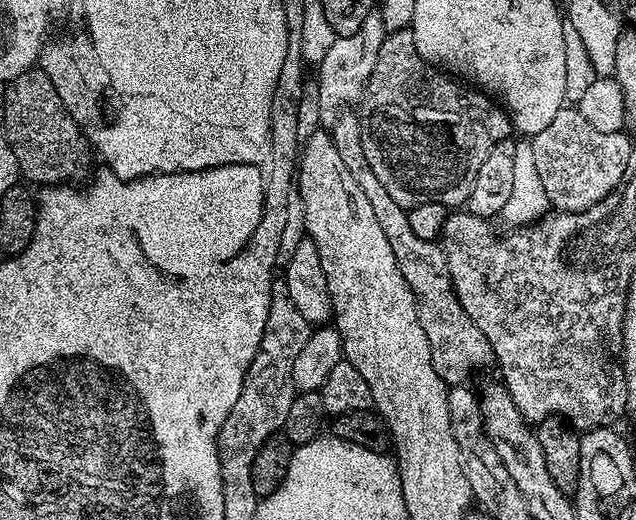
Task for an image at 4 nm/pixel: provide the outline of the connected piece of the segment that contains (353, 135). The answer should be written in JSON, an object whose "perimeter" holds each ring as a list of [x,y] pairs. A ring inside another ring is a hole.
{"perimeter":[[[343,111],[338,114],[332,125],[332,136],[336,143],[336,151],[340,151],[340,159],[348,166],[352,179],[364,191],[364,199],[372,203],[372,215],[380,222],[380,227],[392,247],[392,255],[396,255],[396,263],[400,267],[400,275],[404,275],[404,283],[414,296],[416,315],[420,327],[424,327],[424,335],[428,335],[430,362],[436,367],[436,375],[453,387],[469,382],[470,372],[481,365],[491,364],[492,354],[488,339],[484,339],[484,331],[468,319],[468,311],[460,307],[460,299],[454,290],[454,284],[448,271],[446,252],[438,241],[425,241],[412,232],[408,223],[408,212],[388,195],[386,188],[376,179],[375,172],[368,165],[367,156],[361,147],[361,123],[359,114],[354,111]]]}

